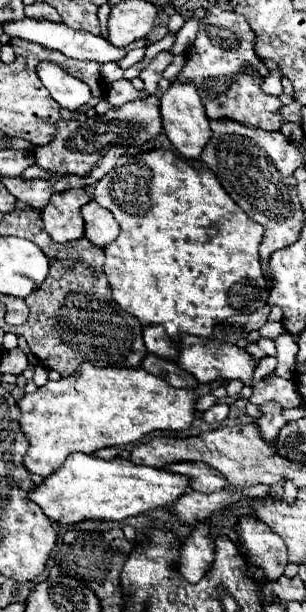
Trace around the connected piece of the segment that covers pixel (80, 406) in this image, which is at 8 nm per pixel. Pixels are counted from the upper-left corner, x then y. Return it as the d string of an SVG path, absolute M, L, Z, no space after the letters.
M83 362L71 376L59 382L47 382L33 394L25 394L17 404L23 412L21 428L29 438L29 452L25 456L25 468L43 478L51 476L63 462L75 454L95 454L107 446L127 446L141 440L153 430L187 430L195 420L195 402L199 394L195 388L173 388L165 380L145 372L143 368L97 368L91 362Z

